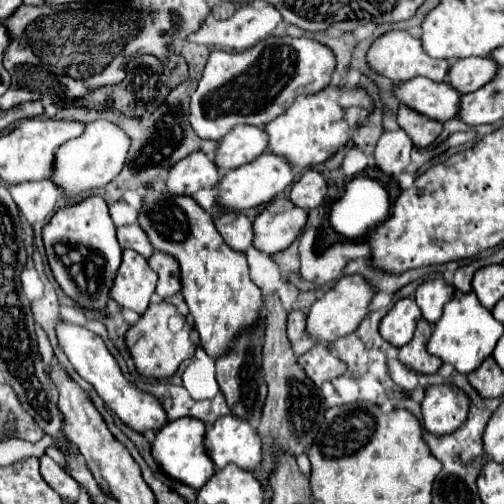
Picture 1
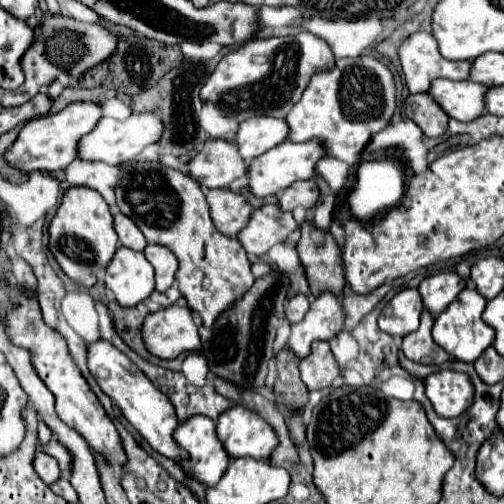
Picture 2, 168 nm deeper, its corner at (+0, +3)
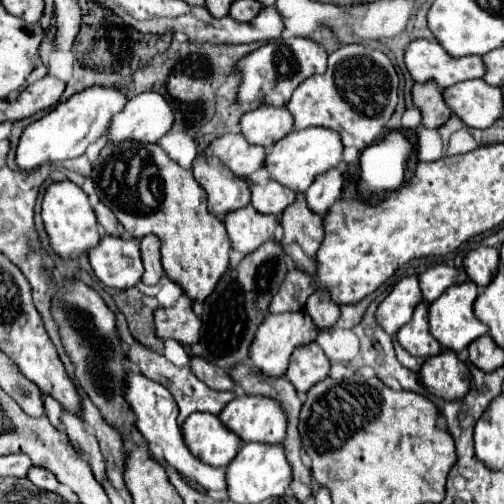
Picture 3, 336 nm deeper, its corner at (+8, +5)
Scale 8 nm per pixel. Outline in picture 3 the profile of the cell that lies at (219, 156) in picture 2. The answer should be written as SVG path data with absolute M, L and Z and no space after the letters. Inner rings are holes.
M226 133L208 145L204 149L204 155L216 155L226 167L230 167L234 175L250 177L254 171L264 167L266 149L246 143L244 135L240 133Z

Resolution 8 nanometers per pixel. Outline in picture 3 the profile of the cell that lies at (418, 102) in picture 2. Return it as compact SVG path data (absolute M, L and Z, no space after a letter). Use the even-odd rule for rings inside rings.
M416 83L412 89L414 105L422 111L422 125L430 129L442 127L450 117L452 109L444 103L442 89L436 83Z

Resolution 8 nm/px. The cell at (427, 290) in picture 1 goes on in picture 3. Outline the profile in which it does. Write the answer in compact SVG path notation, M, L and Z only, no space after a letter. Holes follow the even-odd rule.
M434 265L420 275L420 289L426 301L436 301L452 283L456 283L458 271L448 265Z

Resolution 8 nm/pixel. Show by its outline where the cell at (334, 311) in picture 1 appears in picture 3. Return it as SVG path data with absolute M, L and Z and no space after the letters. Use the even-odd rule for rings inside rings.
M298 311L298 313L280 313L280 315L268 315L264 319L264 323L260 323L258 331L256 331L256 337L250 345L250 361L252 365L268 375L268 377L282 377L288 369L288 359L292 355L292 351L300 345L306 345L306 343L312 343L316 339L316 327L312 323L312 319L304 313L304 311Z

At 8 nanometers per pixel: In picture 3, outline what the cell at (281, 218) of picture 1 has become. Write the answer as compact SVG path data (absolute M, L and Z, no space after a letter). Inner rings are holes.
M246 205L242 209L230 211L224 217L224 225L228 229L232 249L248 255L274 237L278 219L274 215L262 215L252 205Z

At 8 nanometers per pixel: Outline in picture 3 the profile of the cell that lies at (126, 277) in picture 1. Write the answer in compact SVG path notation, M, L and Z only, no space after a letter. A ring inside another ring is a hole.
M104 235L96 247L88 253L94 275L108 287L128 289L134 287L142 273L140 239Z

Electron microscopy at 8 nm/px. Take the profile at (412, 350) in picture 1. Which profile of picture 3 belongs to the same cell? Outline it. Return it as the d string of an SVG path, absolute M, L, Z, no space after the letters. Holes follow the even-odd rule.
M420 303L414 309L412 319L398 329L396 333L400 345L414 357L430 357L430 355L438 355L442 345L430 335L428 331L428 309L424 303Z

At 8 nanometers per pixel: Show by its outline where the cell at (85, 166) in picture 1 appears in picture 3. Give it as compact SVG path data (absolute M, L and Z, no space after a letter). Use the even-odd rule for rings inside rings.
M154 91L140 93L128 101L124 111L114 115L106 139L120 143L124 139L156 143L174 123L174 113L168 101Z

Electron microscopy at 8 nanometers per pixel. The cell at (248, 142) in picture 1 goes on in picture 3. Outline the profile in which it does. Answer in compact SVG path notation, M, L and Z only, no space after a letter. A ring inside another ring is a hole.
M264 103L258 109L244 113L240 127L248 143L270 147L292 131L292 115L284 105L272 107Z

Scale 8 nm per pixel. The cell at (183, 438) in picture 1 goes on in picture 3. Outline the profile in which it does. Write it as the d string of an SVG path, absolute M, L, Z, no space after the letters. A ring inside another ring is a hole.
M194 413L182 425L188 449L212 467L228 467L242 447L242 439L228 431L218 415Z

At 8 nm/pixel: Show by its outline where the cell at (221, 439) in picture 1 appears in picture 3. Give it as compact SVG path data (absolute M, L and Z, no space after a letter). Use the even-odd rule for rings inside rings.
M240 395L230 401L218 417L246 443L282 443L286 437L286 413L280 403L270 397Z

